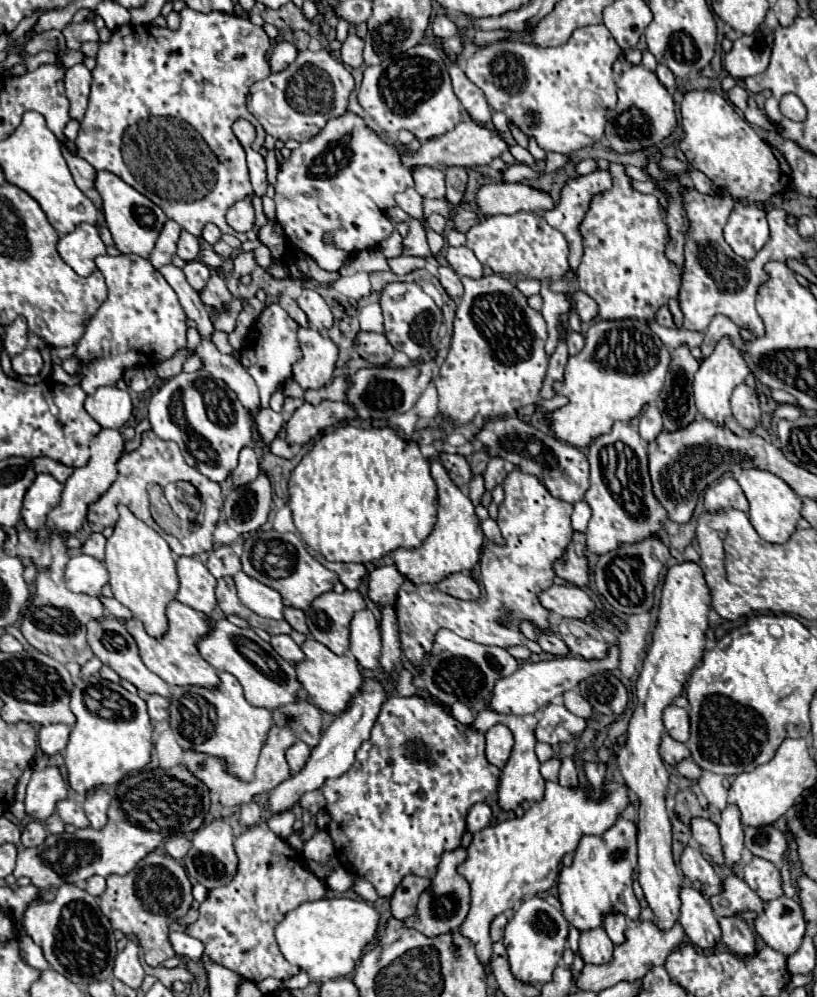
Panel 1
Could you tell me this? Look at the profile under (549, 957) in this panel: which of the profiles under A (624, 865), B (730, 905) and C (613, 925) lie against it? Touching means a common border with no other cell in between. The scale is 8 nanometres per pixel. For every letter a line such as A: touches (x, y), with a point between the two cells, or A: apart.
A: touches (564, 917)
B: apart
C: apart

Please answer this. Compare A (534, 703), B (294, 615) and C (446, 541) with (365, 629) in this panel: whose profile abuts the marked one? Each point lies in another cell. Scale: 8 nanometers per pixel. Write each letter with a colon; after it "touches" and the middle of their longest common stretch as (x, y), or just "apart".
A: apart
B: apart
C: apart

